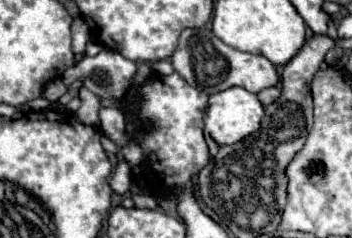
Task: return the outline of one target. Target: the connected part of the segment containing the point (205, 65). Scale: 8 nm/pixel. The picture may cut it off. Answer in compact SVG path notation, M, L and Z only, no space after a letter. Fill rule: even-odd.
M208 27L184 29L180 33L178 47L172 55L172 65L188 85L202 89L208 95L224 91L224 89L234 87L234 85L244 87L252 93L258 93L260 89L274 87L280 79L276 73L276 67L266 57L244 53L244 51L238 51L230 45L224 45Z

